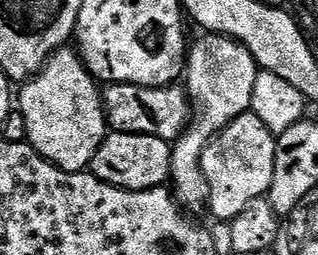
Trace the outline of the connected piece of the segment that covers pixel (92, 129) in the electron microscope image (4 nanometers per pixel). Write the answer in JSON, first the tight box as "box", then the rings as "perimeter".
{"box":[17,47,109,172],"perimeter":[[[74,47],[59,48],[45,62],[37,75],[31,77],[17,92],[17,111],[25,118],[27,127],[26,143],[39,151],[39,155],[50,164],[57,165],[66,172],[82,172],[90,169],[91,160],[103,144],[103,139],[109,135],[107,126],[107,111],[103,108],[103,94],[100,85],[89,69],[83,65],[78,51]]]}

